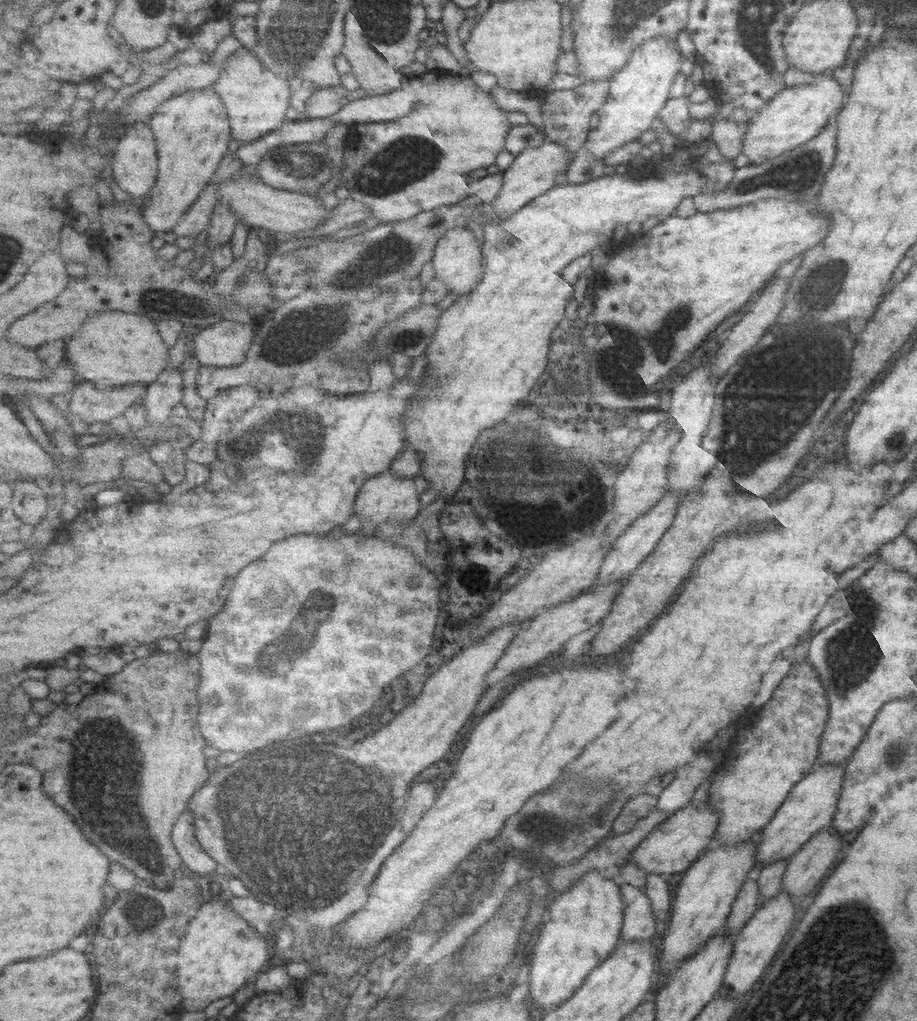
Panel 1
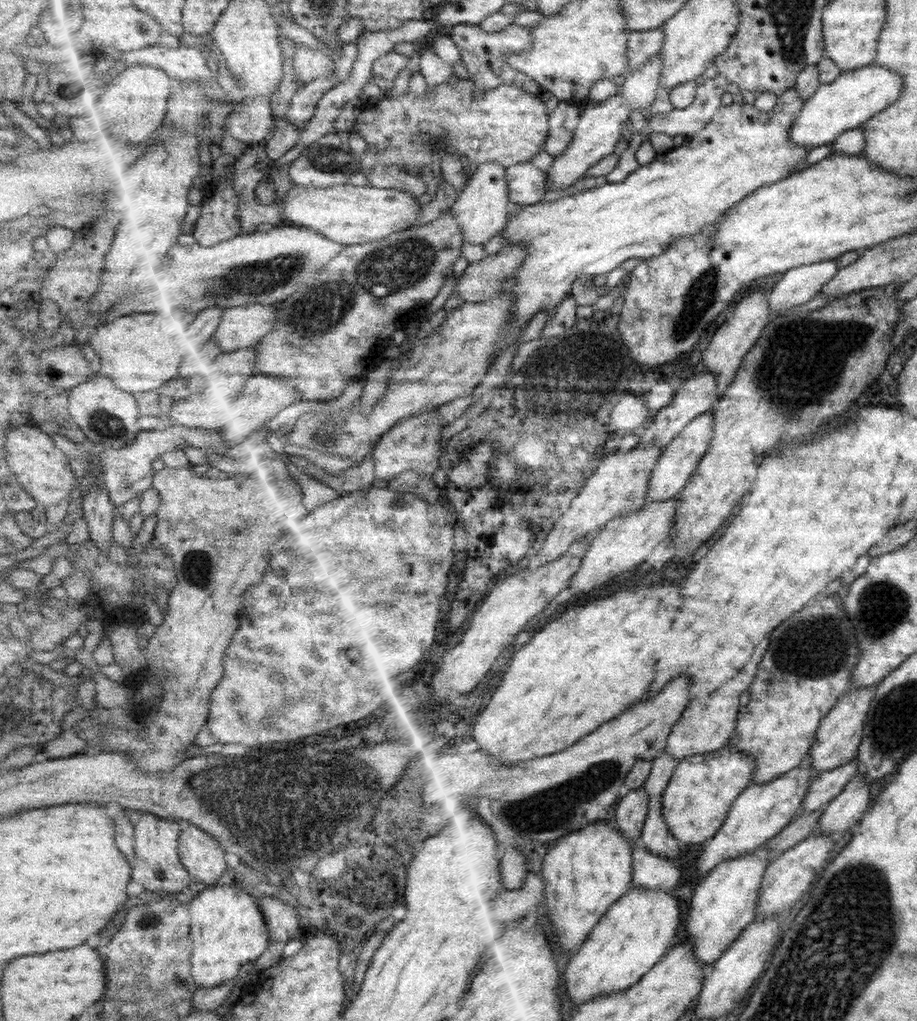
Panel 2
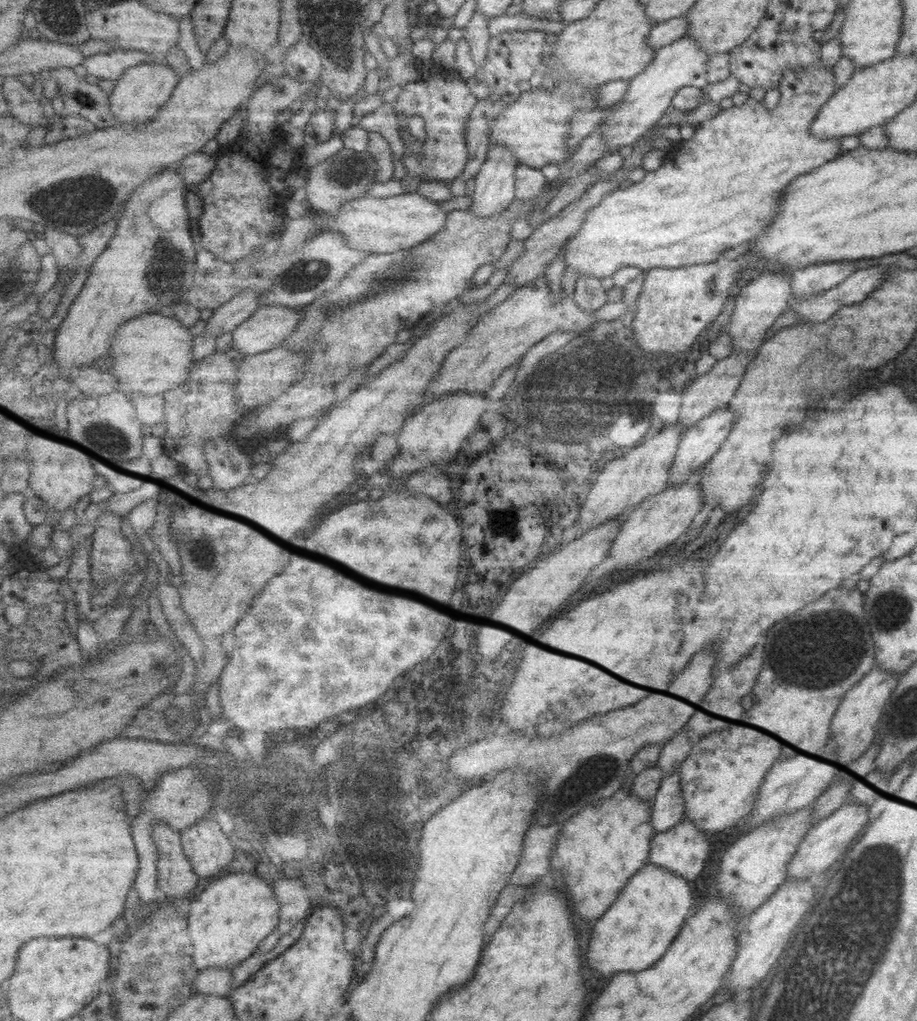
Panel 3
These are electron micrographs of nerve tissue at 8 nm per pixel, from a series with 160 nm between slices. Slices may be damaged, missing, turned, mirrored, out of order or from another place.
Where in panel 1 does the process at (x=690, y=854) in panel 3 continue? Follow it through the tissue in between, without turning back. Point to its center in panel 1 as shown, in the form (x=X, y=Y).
(x=641, y=922)

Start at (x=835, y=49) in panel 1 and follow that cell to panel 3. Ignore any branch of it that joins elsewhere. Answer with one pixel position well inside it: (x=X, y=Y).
(x=870, y=33)

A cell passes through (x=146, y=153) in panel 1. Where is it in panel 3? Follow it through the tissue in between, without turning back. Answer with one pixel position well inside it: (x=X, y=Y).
(x=137, y=97)

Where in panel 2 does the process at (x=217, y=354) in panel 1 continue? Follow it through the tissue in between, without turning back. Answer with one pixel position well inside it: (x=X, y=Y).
(x=243, y=328)

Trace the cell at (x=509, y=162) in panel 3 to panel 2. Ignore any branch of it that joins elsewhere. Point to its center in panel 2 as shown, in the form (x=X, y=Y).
(x=485, y=209)

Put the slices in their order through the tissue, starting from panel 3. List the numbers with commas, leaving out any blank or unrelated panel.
3, 2, 1

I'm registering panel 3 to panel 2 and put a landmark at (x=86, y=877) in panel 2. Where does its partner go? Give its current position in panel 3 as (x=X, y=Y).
(x=86, y=869)

